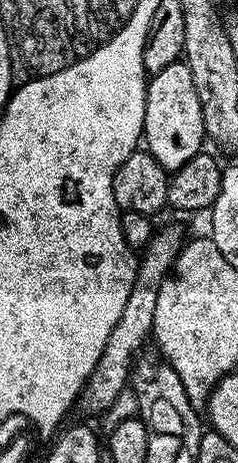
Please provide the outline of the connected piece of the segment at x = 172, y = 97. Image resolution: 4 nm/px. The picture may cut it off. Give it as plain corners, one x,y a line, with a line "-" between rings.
178,61
167,65
167,69
148,80
143,143
155,161
159,161
159,165
163,165
170,173
186,165
206,146
203,109
199,93
195,93
195,81
188,63

